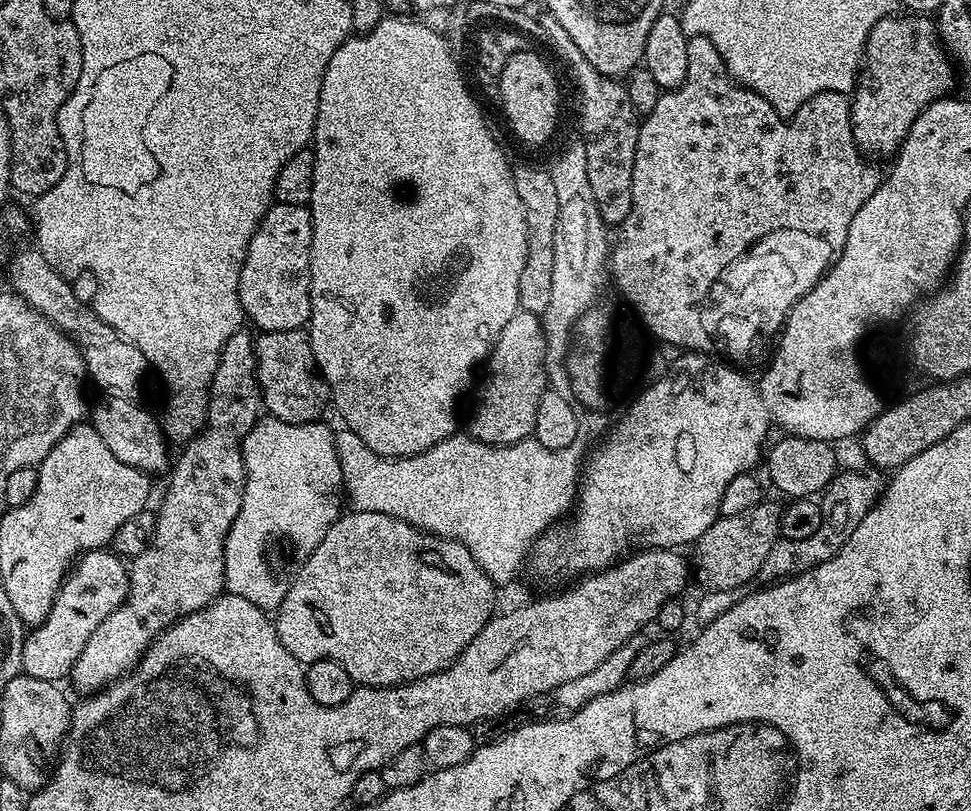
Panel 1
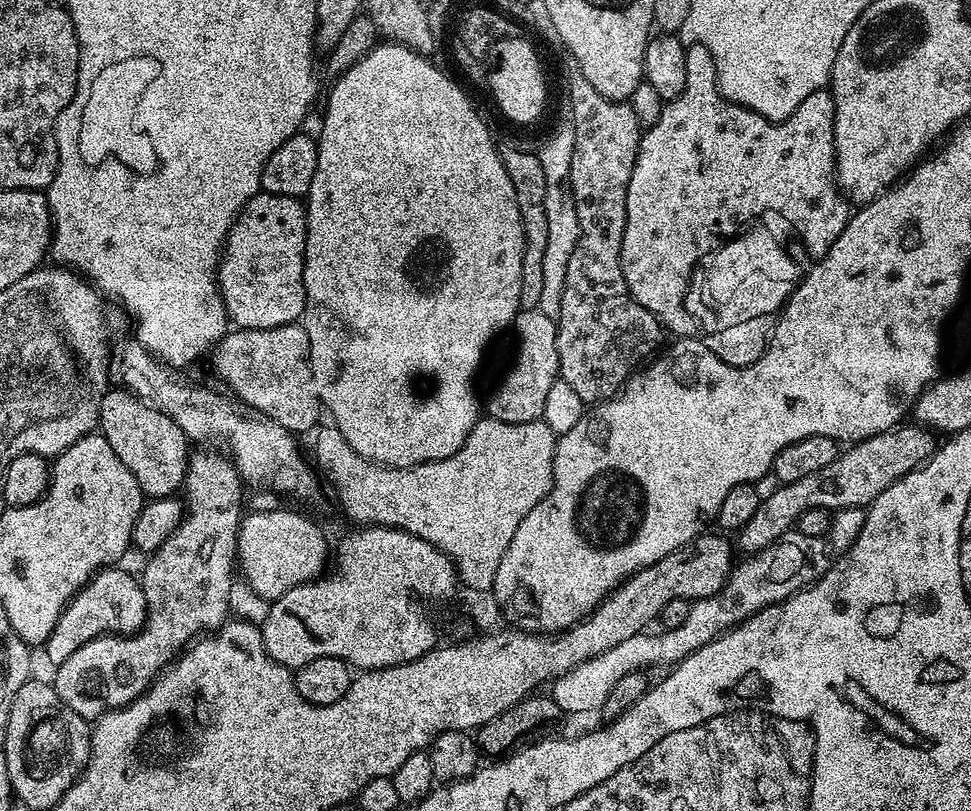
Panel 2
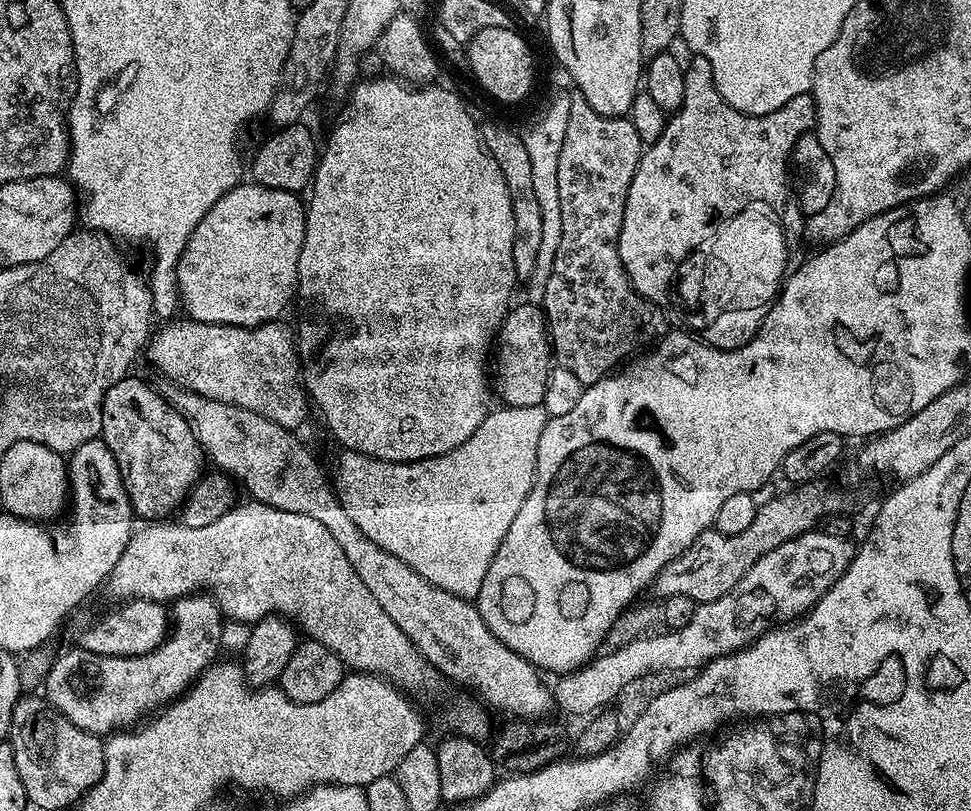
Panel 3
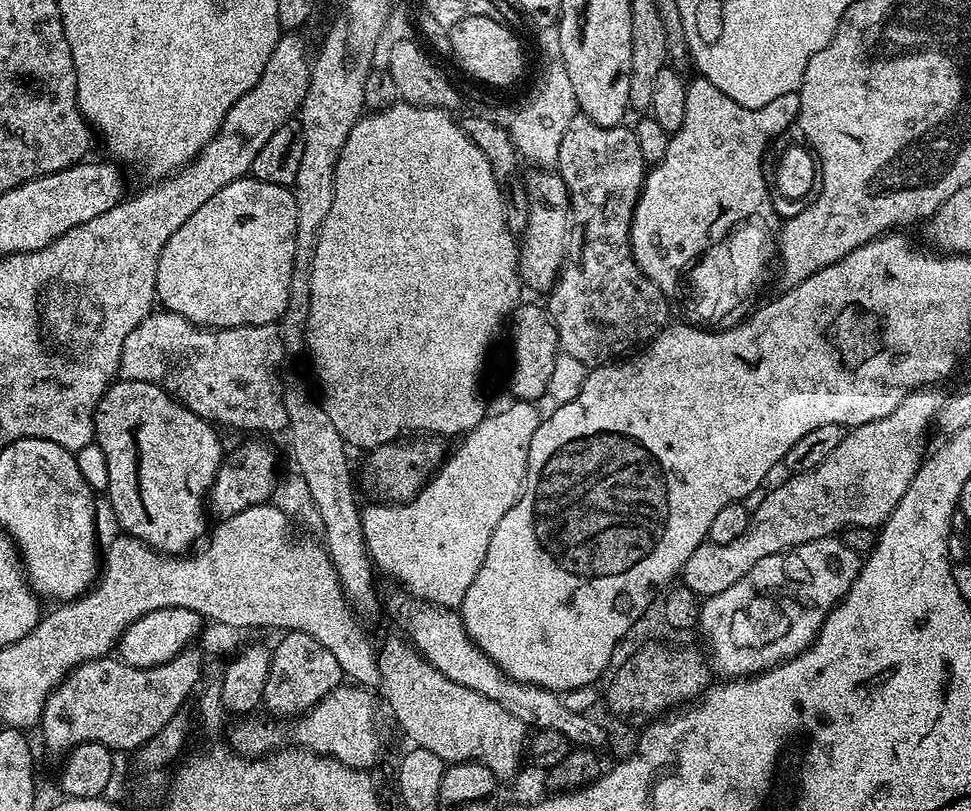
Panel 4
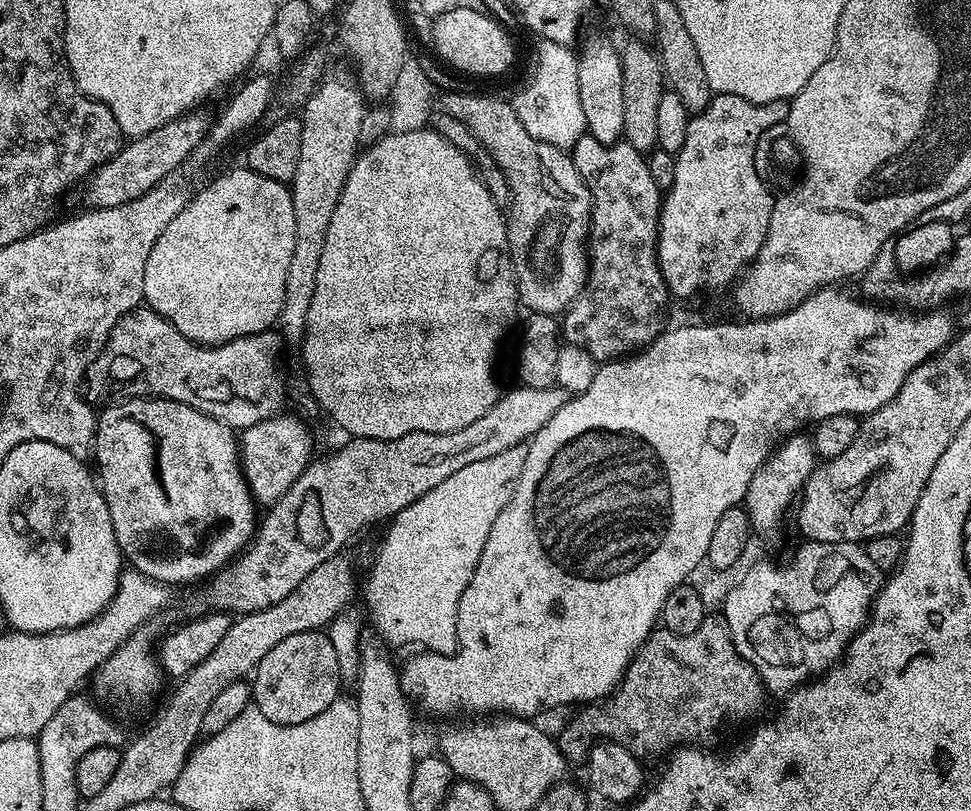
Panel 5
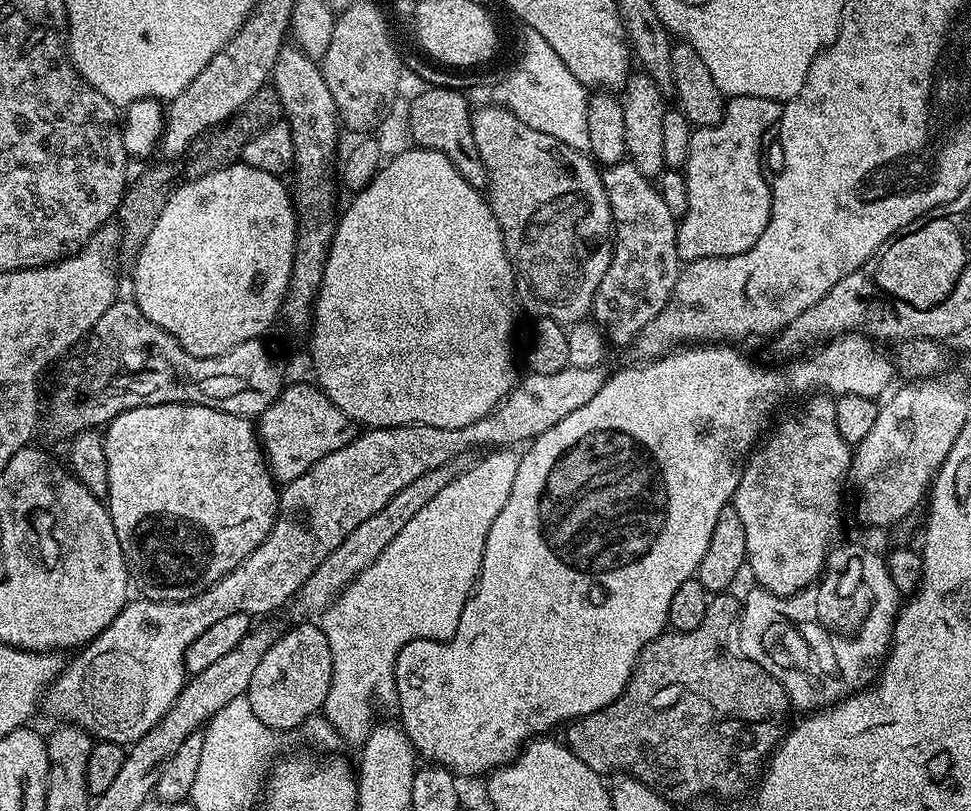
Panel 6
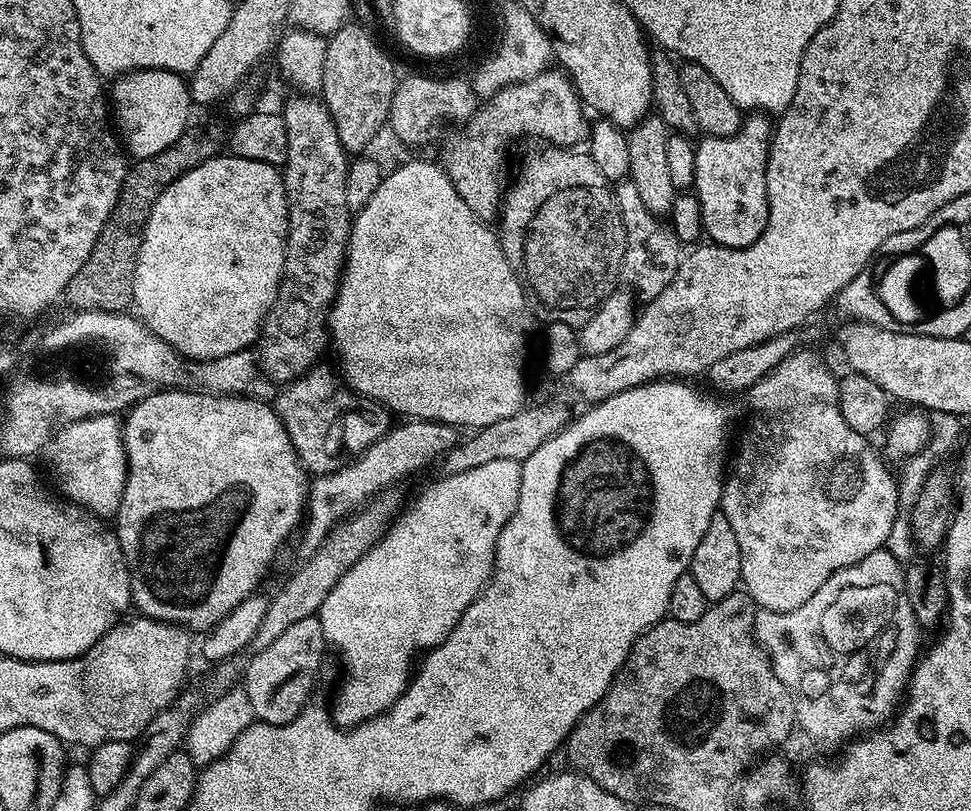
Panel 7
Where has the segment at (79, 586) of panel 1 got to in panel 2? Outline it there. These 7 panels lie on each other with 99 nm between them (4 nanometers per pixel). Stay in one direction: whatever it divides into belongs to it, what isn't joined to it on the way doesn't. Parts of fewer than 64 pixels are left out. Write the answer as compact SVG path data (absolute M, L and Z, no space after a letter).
M124 566L102 568L72 597L58 618L46 645L49 665L66 662L66 658L70 658L70 654L74 654L78 646L86 646L86 642L96 636L139 632L147 616L146 598L137 577L131 576Z

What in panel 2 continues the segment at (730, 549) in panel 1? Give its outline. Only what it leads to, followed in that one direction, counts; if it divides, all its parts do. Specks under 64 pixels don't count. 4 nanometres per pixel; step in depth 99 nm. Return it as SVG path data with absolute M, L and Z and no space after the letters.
M897 426L891 432L879 432L877 436L855 441L845 447L848 449L845 452L843 449L836 460L830 462L830 466L806 478L798 478L798 482L780 484L769 496L767 493L761 499L758 510L754 510L754 518L738 529L740 548L744 554L758 553L775 540L781 540L806 510L864 508L871 505L872 500L878 498L878 494L882 494L882 490L889 488L898 478L916 471L936 451L938 440L923 426L904 427Z

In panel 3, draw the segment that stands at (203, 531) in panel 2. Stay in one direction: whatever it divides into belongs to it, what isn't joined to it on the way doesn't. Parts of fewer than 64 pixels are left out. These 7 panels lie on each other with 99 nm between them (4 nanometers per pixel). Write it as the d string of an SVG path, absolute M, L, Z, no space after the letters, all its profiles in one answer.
M193 594L182 596L170 608L170 635L167 640L150 654L137 656L107 656L94 654L79 646L73 647L73 652L64 652L52 664L48 677L44 680L44 692L47 703L56 711L61 712L66 719L74 722L87 732L93 732L101 738L117 730L128 730L139 725L145 718L159 713L187 692L197 678L206 671L217 659L220 652L220 639L224 636L225 617L216 601L208 594Z

